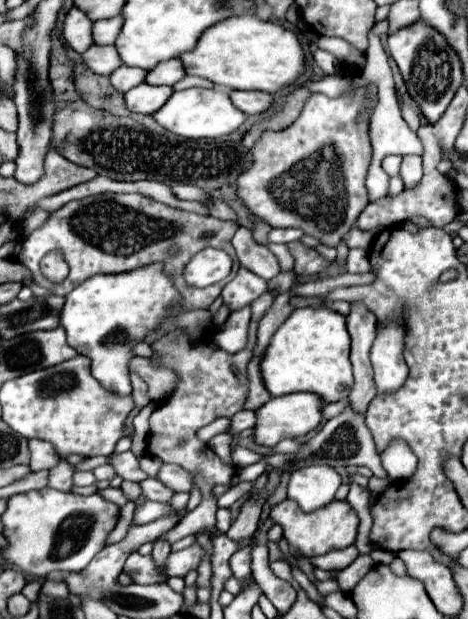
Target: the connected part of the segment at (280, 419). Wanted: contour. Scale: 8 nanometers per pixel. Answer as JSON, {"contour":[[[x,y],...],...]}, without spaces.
{"contour":[[[289,393],[283,397],[273,397],[269,403],[257,409],[257,425],[255,425],[255,441],[265,447],[275,447],[281,439],[297,439],[305,437],[323,421],[321,409],[325,401],[317,393]]]}

